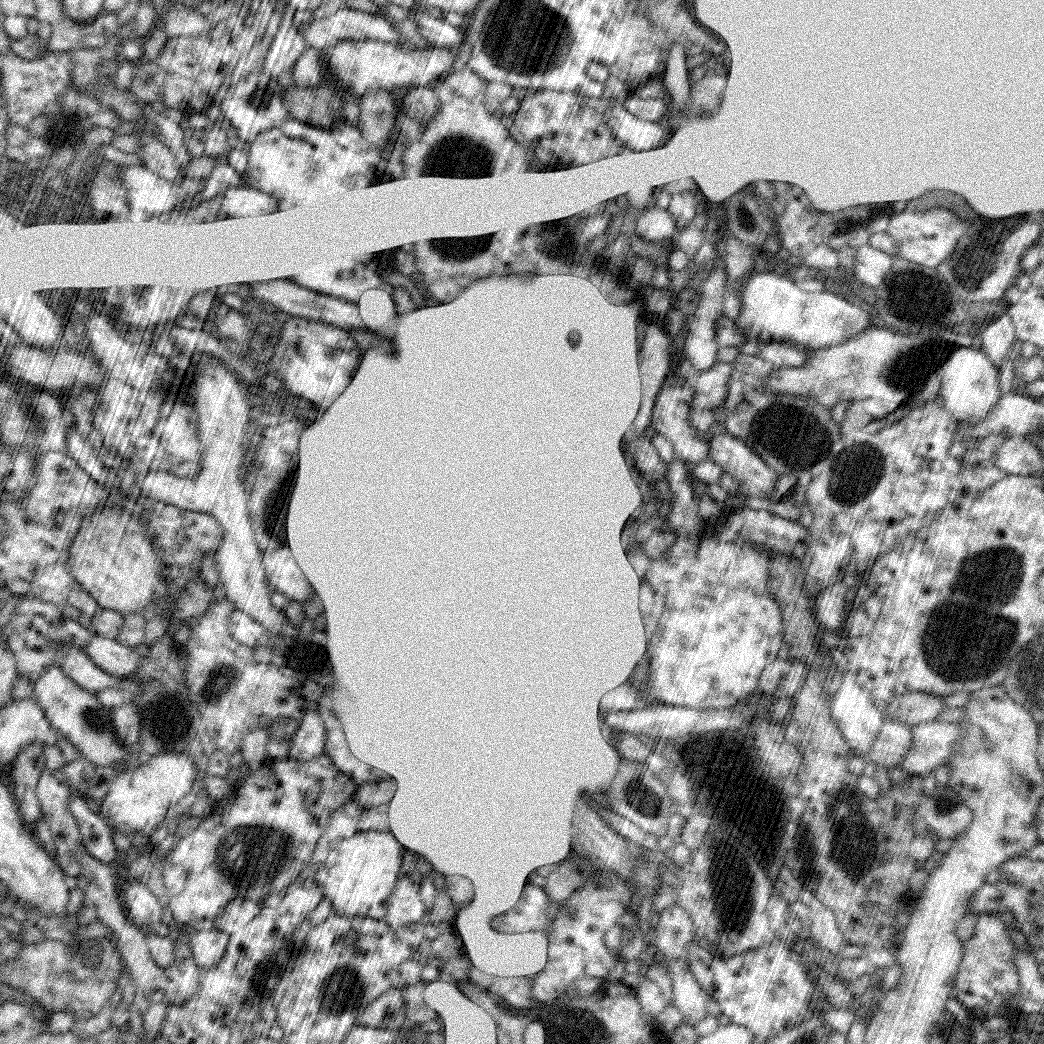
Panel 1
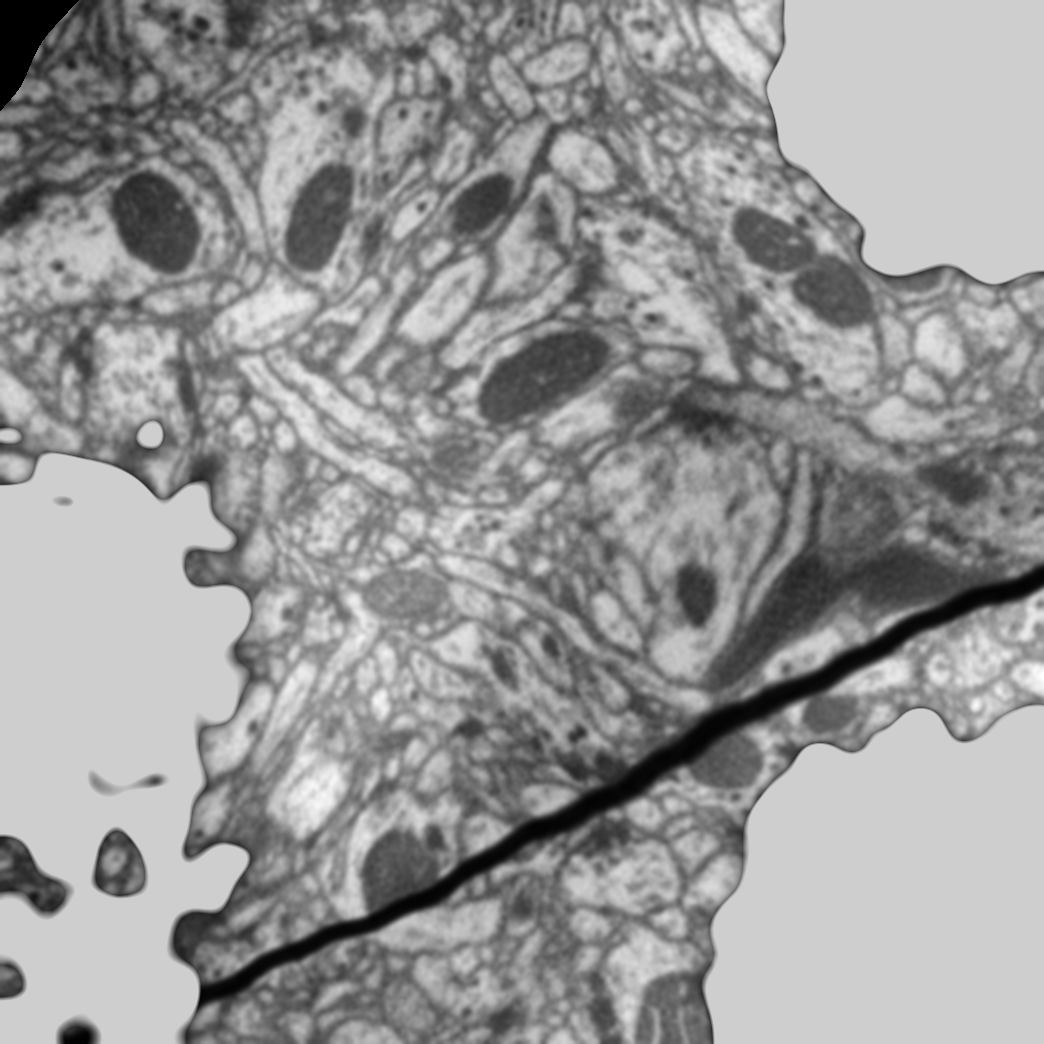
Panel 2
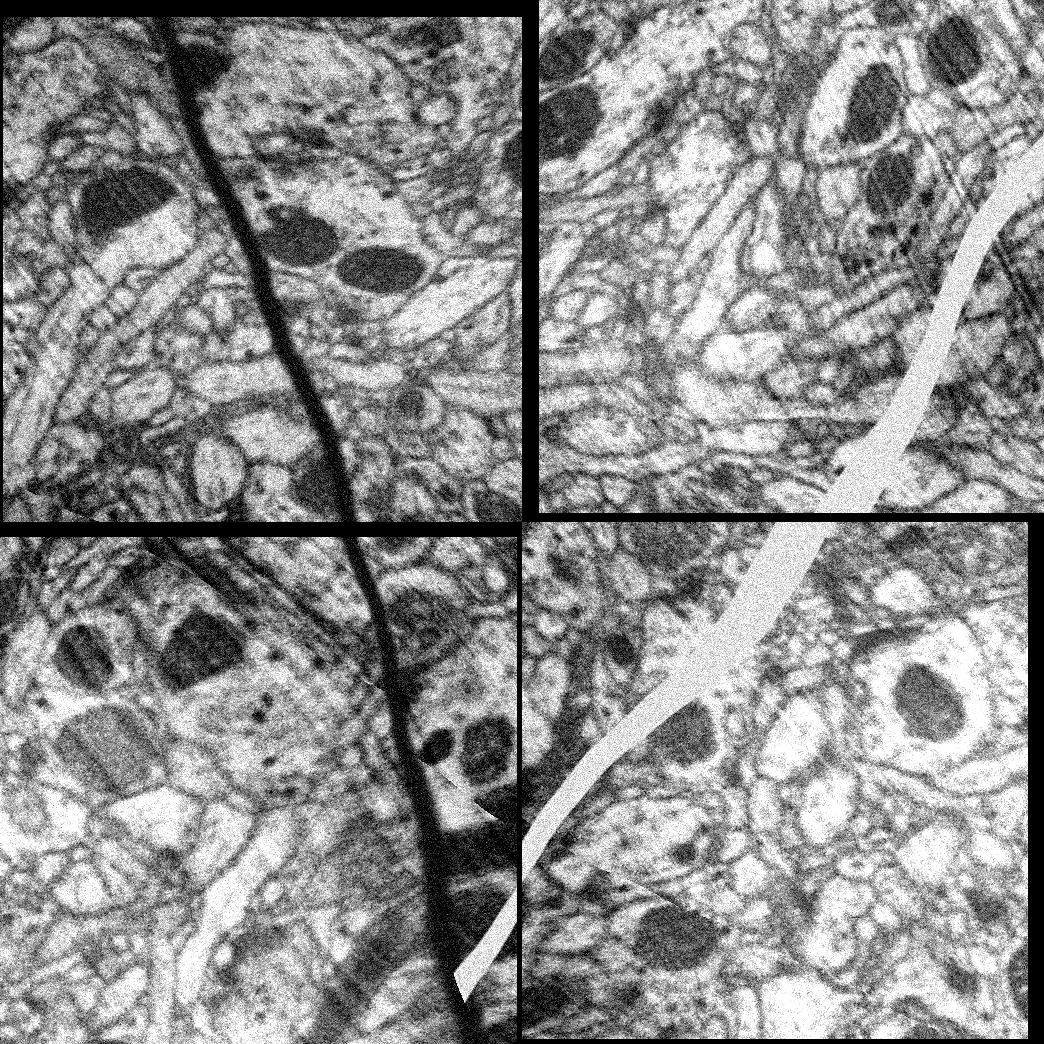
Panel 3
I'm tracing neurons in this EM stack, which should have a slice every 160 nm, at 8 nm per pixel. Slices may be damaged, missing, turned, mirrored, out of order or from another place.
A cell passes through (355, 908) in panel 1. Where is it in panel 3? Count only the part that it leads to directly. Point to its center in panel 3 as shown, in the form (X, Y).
(798, 1008)

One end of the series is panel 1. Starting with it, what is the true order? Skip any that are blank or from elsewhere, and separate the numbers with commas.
1, 2, 3

